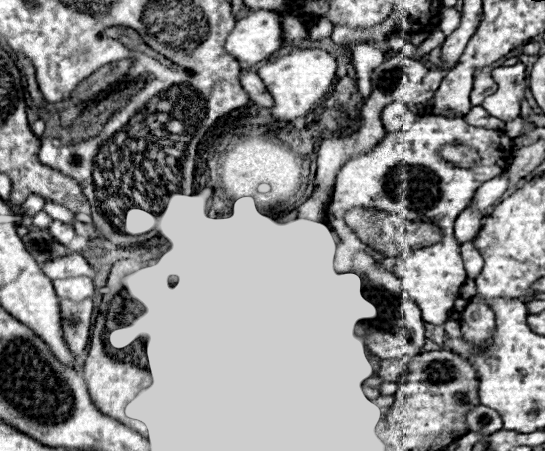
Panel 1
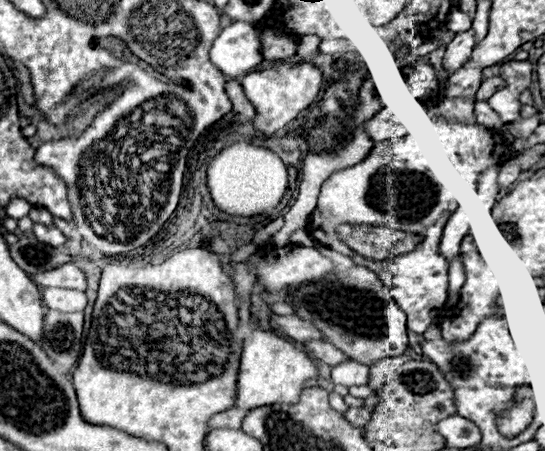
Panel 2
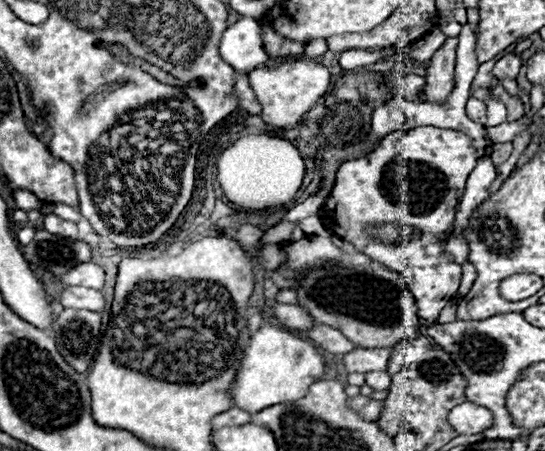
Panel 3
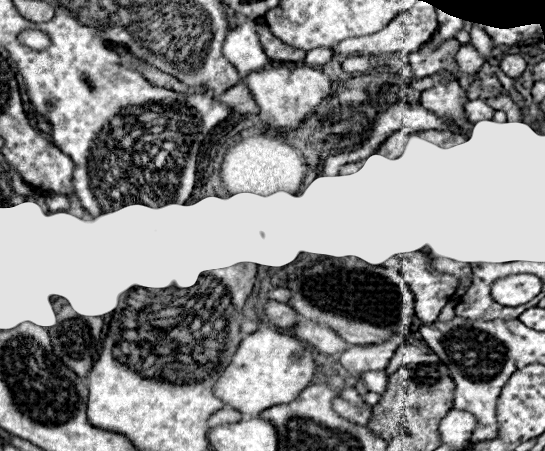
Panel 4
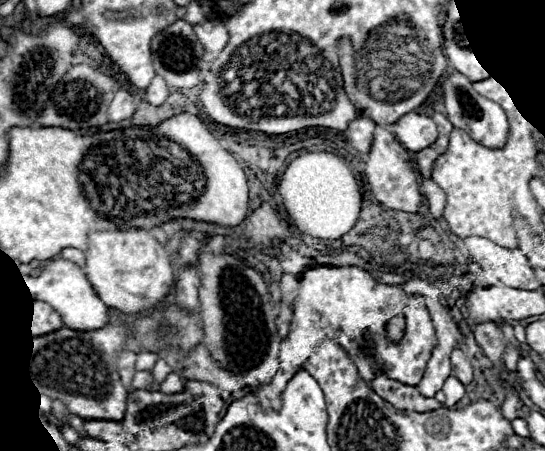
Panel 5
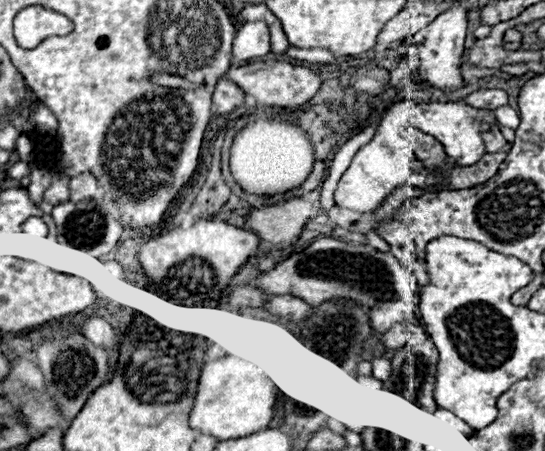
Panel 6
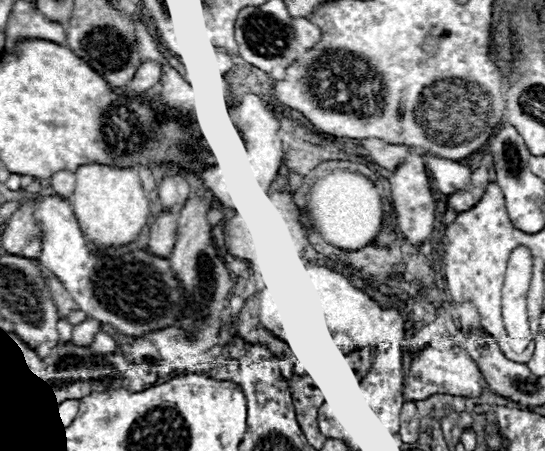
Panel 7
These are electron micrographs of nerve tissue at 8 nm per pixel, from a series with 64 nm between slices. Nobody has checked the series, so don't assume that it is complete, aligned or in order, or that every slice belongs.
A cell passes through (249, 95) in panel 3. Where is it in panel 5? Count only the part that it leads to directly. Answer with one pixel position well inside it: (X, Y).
(359, 132)

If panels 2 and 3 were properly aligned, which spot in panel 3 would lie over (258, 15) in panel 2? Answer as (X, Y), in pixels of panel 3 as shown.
(267, 7)

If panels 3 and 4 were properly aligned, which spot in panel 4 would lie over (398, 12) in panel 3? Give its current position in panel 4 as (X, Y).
(402, 14)

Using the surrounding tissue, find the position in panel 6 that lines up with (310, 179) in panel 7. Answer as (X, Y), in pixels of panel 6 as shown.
(239, 188)

